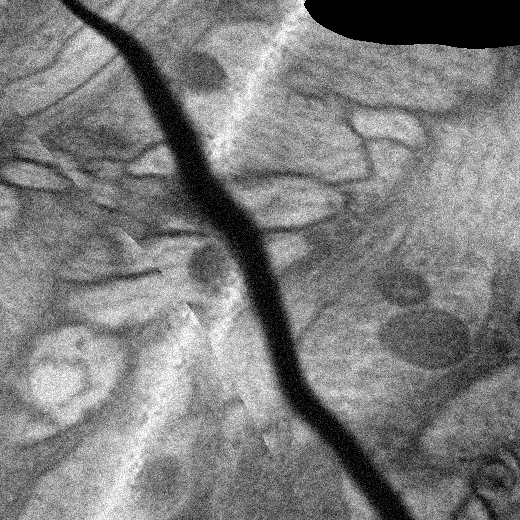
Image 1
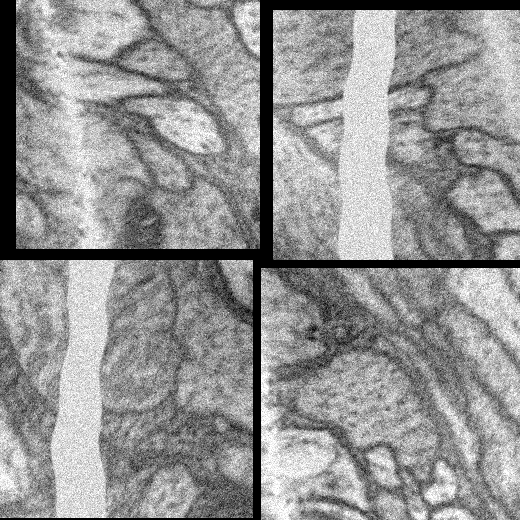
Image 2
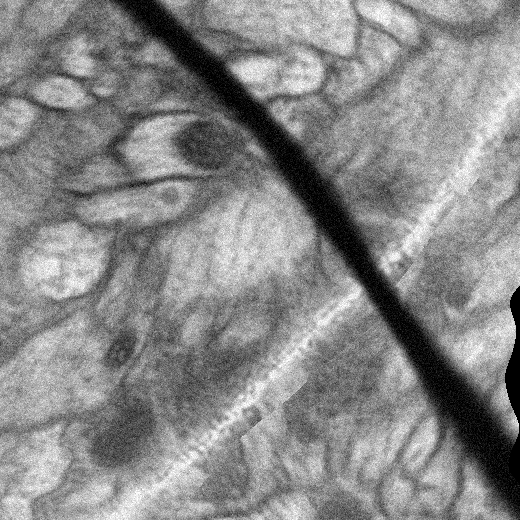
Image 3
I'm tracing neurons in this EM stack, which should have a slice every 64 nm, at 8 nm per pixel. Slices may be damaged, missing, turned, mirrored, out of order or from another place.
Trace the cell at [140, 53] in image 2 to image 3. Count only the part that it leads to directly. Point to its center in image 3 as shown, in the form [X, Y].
[94, 175]

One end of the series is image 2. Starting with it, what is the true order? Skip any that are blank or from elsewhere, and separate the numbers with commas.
2, 3, 1

